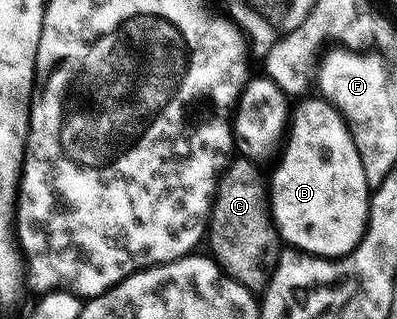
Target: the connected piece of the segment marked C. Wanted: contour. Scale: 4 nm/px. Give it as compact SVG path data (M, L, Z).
M236 156L227 162L218 185L215 186L215 200L211 202L211 216L209 218L209 241L211 237L210 256L219 264L227 276L233 278L241 287L249 292L259 295L267 288L271 281L273 271L279 262L281 252L281 238L279 230L275 227L275 220L271 217L269 204L269 189L265 179L259 175L260 166L248 157Z

